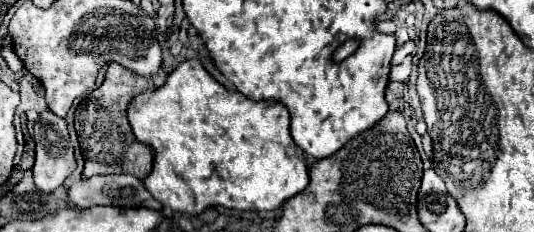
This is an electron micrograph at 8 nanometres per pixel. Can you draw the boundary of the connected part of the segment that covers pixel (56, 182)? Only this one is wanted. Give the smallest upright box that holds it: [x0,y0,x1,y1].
[34,111,76,193]

